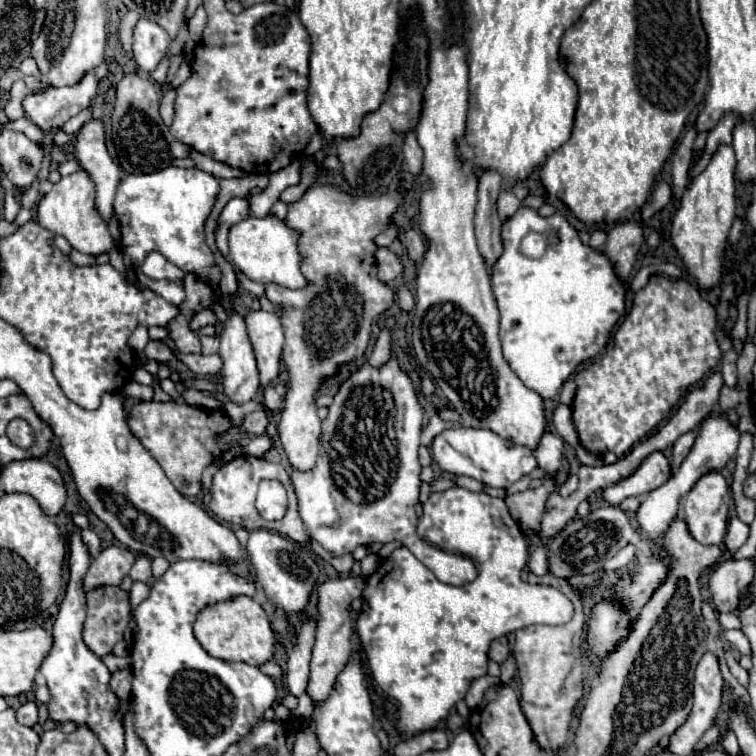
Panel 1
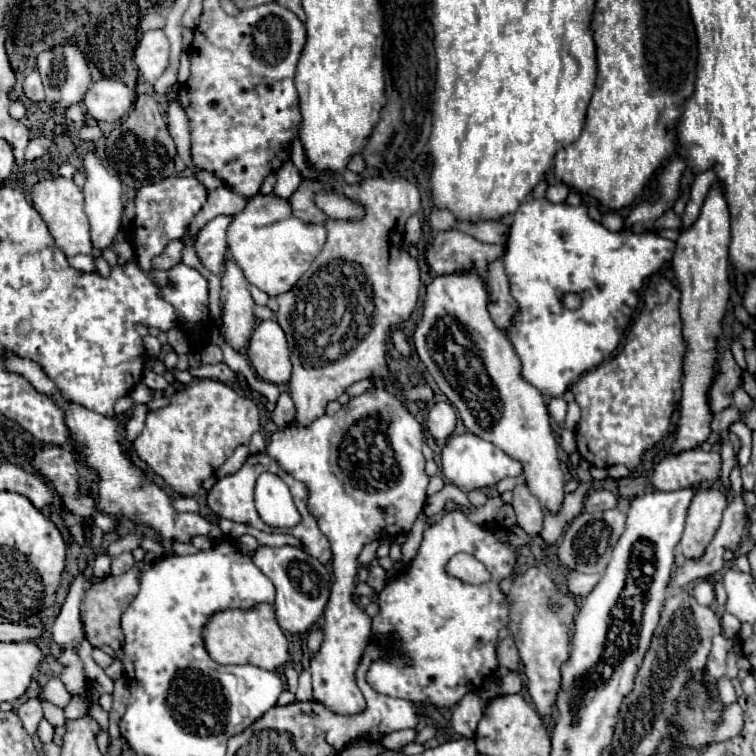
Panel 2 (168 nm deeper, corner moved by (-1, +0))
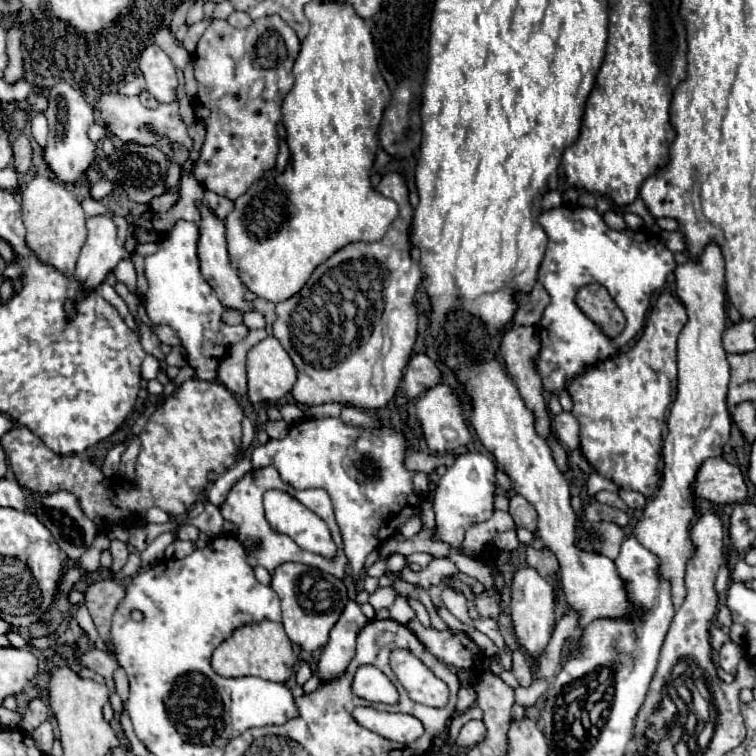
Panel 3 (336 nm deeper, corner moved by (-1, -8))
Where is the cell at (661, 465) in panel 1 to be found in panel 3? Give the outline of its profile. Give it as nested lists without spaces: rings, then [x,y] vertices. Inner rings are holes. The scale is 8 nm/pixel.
[[[725,457],[707,459],[695,483],[695,495],[713,503],[741,503],[747,499],[747,483],[741,467],[729,463]]]

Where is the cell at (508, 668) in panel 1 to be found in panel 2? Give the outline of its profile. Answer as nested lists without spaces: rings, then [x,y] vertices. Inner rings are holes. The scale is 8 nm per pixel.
[[[509,671],[505,677],[499,679],[499,689],[503,695],[507,693],[519,693],[521,691],[521,679],[515,671]]]

